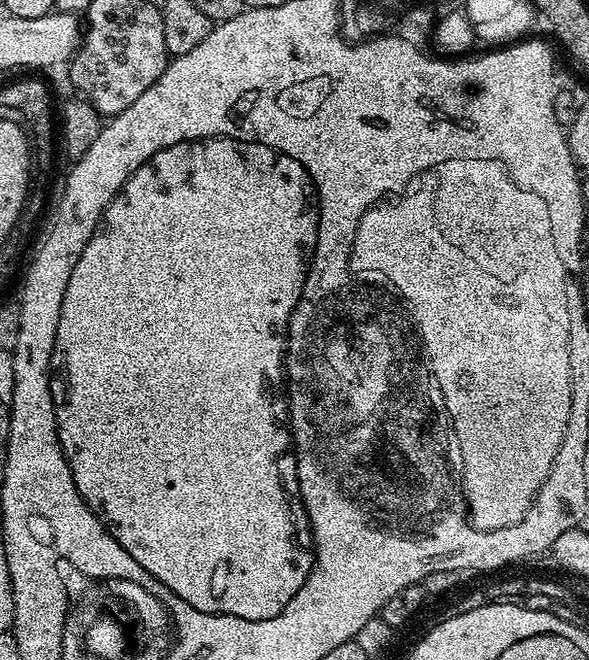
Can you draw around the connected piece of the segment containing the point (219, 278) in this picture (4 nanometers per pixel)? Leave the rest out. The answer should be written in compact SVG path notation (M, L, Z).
M207 136L204 140L187 140L178 142L174 146L166 146L158 150L138 170L132 172L132 176L124 185L122 190L106 206L104 217L100 219L100 225L94 230L90 242L86 242L86 250L82 250L82 258L70 273L70 283L66 285L66 294L62 298L62 314L58 318L58 330L54 338L54 350L52 351L52 401L56 407L56 428L60 431L60 445L64 451L66 462L74 474L74 486L78 486L78 494L86 502L86 506L104 524L104 528L146 570L152 575L153 581L161 589L172 592L182 602L194 606L194 610L202 610L206 614L215 616L237 616L247 620L269 620L282 610L286 610L286 602L302 590L302 582L312 569L314 559L314 545L312 542L312 526L308 522L308 515L302 506L292 508L292 500L297 499L300 483L296 480L296 457L290 451L292 433L286 421L289 419L288 398L286 395L286 373L283 369L284 357L286 355L286 337L288 334L288 319L292 317L294 306L298 306L300 295L304 289L304 283L308 277L312 252L316 248L318 238L318 222L320 221L320 206L316 194L316 186L313 184L310 174L294 158L274 150L270 146L260 144L257 140L235 140L232 136Z

